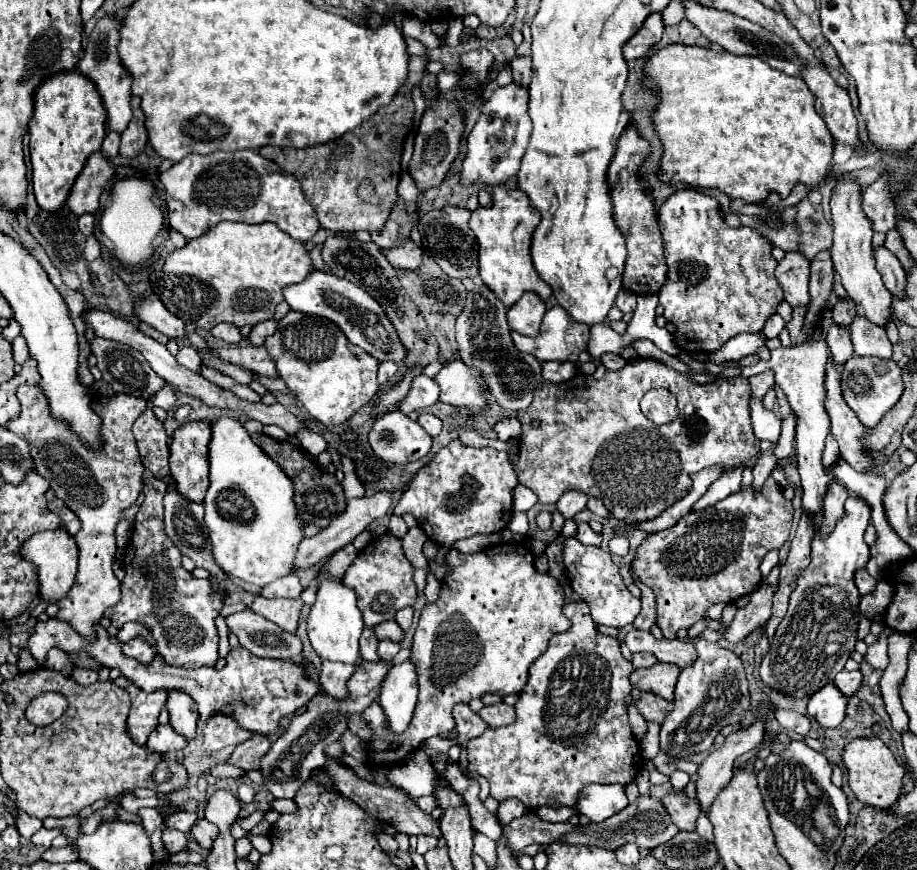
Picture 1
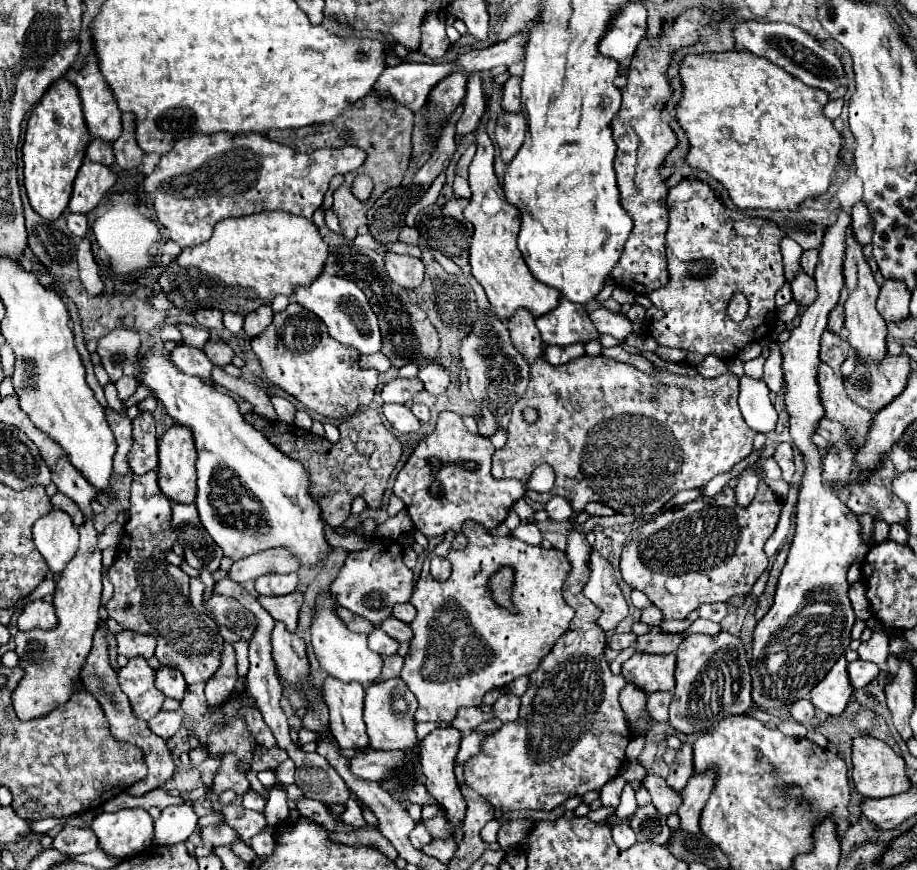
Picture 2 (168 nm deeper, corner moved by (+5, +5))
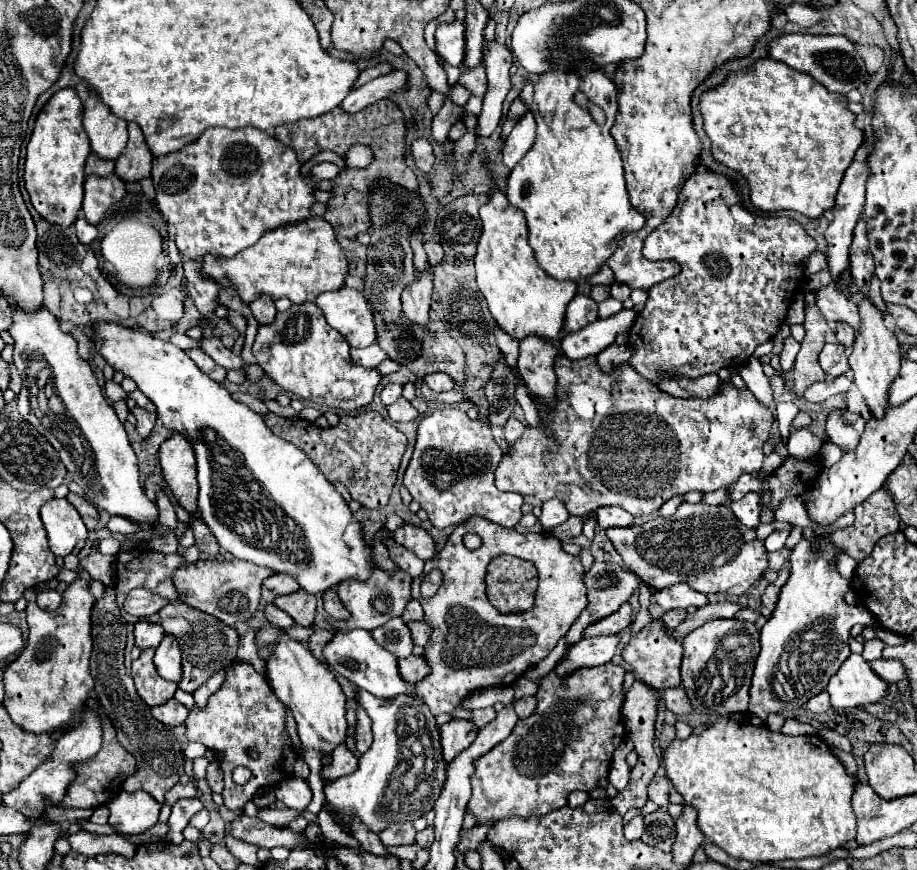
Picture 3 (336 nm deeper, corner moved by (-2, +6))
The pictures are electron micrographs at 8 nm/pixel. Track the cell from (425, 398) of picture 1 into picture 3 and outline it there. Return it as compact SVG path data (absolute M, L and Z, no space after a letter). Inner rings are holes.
M386 384L384 388L382 388L382 394L380 394L380 400L382 400L382 404L384 406L388 406L388 404L394 404L394 400L398 400L400 396L402 396L402 384Z

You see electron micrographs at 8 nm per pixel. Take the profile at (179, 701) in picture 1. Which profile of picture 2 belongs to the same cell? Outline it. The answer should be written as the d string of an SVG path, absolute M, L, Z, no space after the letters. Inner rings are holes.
M159 665L155 669L155 687L171 699L183 699L185 693L185 681L183 675L177 669L171 669L167 665Z

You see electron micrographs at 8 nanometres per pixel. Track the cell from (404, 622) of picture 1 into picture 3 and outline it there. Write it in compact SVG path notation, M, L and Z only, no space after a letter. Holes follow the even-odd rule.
M410 600L410 604L406 606L406 610L404 610L404 614L402 614L402 620L404 620L404 622L422 620L422 616L424 616L424 610L422 610L420 602L418 602L418 600Z

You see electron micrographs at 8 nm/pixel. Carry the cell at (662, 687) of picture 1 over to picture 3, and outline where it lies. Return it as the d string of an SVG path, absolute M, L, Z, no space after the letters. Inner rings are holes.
M660 620L650 622L642 628L642 632L630 640L630 644L624 648L622 658L632 666L636 678L644 684L648 684L654 690L666 690L680 686L680 662L682 662L682 644L674 640L664 624Z

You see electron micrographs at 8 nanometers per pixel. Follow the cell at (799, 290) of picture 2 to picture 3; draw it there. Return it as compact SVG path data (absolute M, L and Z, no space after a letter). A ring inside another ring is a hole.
M828 284L820 290L816 290L814 294L816 294L816 306L826 316L826 320L846 322L854 330L858 330L860 316L858 316L856 304L850 302L842 292L838 292L838 288L834 284Z

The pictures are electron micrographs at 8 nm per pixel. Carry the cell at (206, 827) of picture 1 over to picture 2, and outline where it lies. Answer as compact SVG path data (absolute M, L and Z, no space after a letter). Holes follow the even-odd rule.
M221 823L221 825L209 825L209 827L203 827L201 829L201 837L205 843L217 847L217 845L231 845L235 843L239 837L237 837L237 831L231 829L229 825Z

